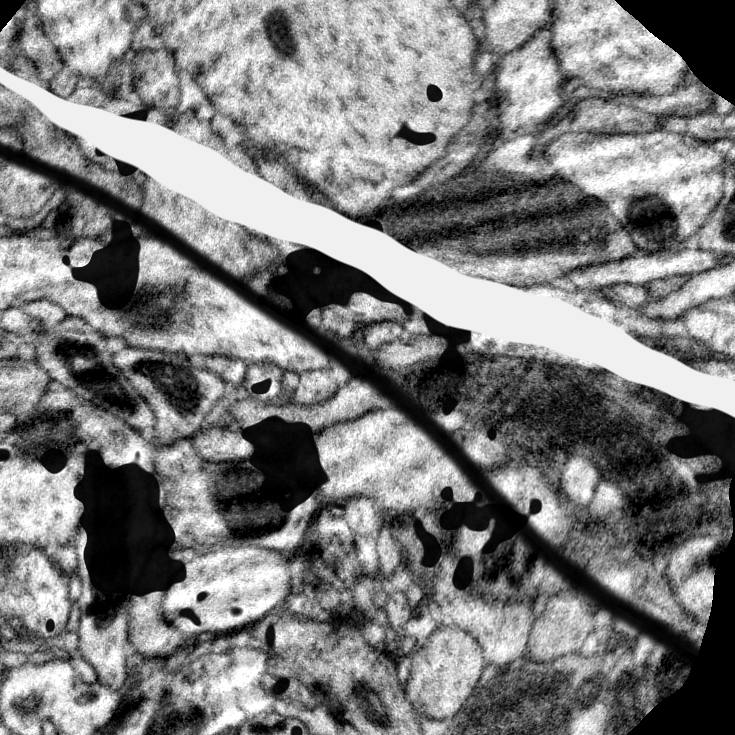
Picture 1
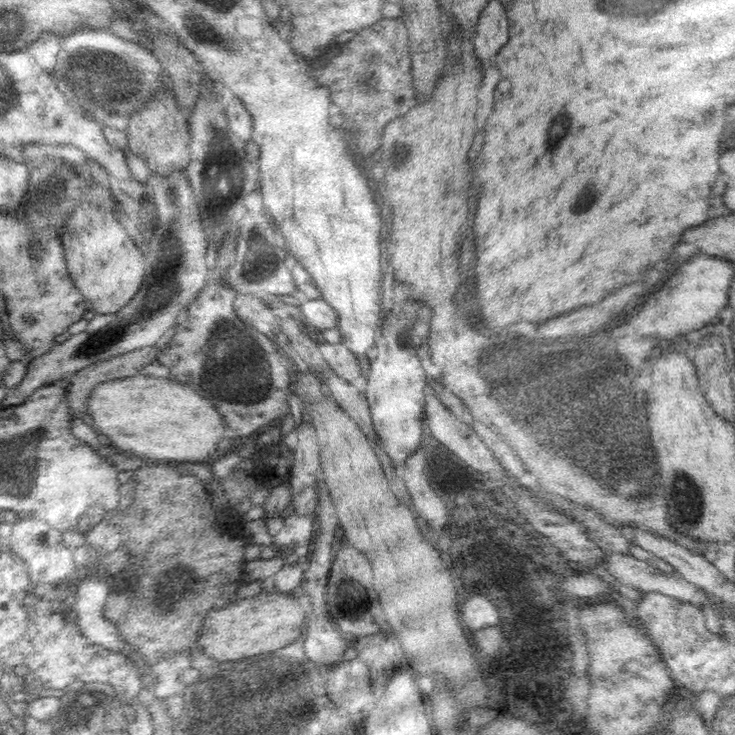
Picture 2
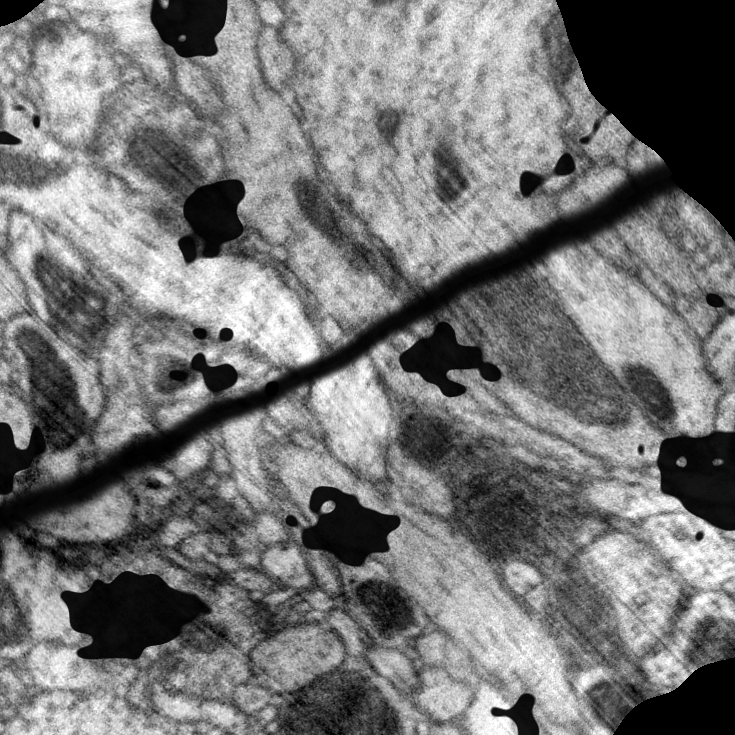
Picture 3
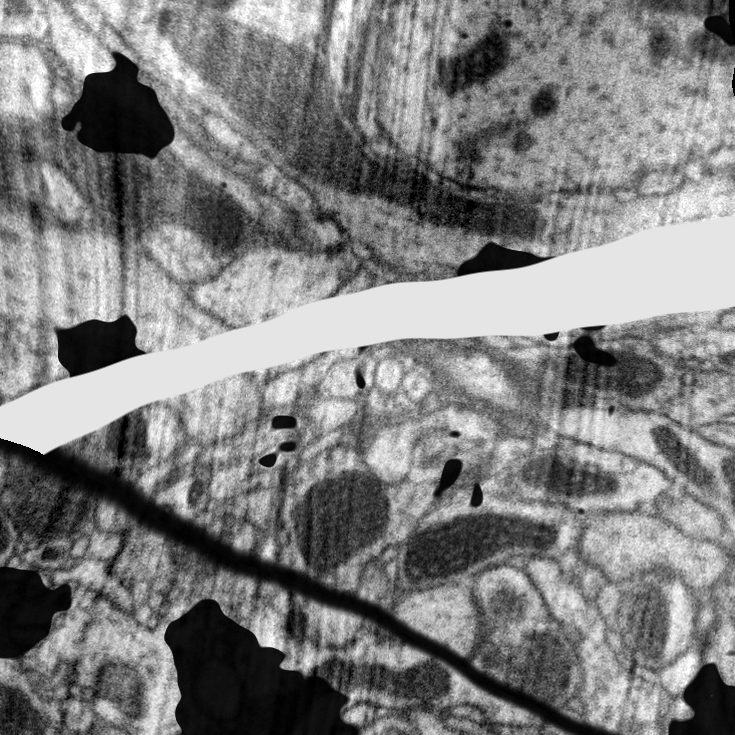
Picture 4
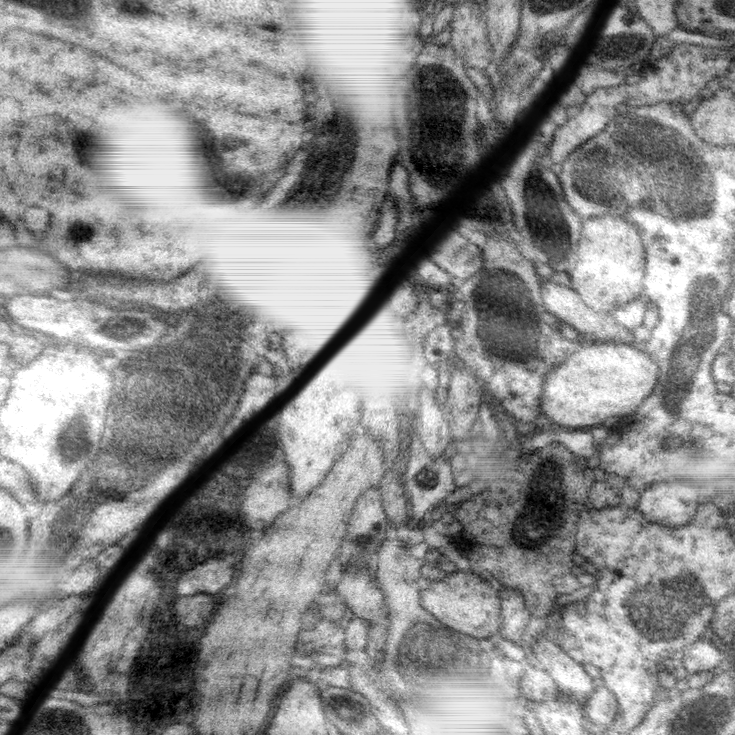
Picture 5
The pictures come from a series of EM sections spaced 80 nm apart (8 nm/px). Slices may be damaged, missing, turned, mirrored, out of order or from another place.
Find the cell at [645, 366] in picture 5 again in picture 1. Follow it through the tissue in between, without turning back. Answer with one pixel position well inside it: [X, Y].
[228, 588]

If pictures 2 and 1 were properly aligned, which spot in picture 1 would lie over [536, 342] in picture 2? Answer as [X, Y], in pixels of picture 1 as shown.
[410, 193]

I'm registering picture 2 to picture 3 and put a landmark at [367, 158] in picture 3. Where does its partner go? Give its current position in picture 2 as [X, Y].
[525, 147]

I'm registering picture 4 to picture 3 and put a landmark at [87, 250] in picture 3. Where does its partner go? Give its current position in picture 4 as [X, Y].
[594, 443]

